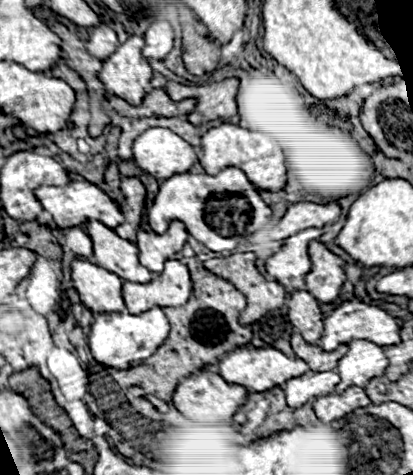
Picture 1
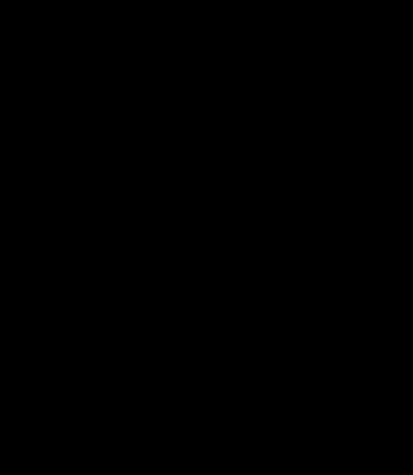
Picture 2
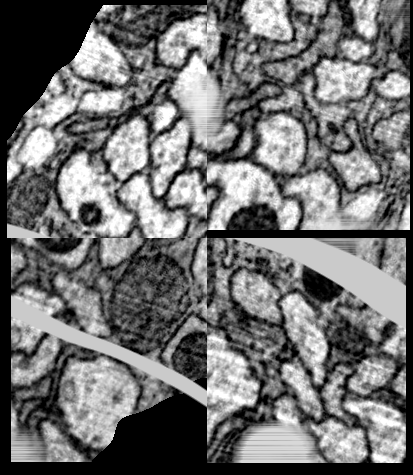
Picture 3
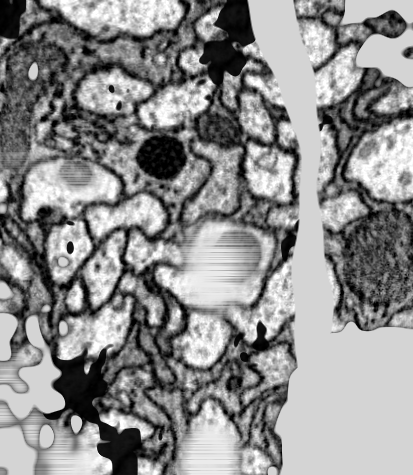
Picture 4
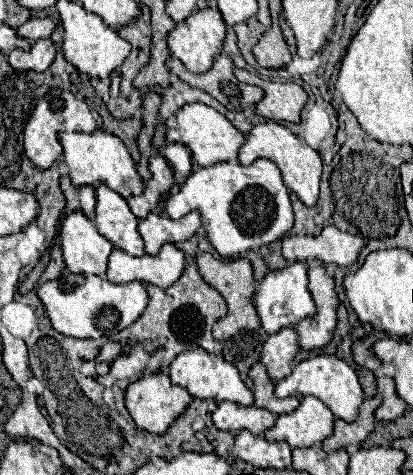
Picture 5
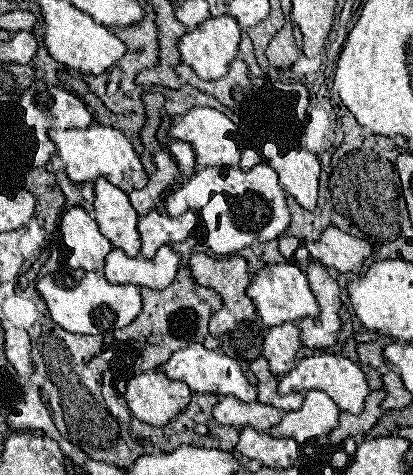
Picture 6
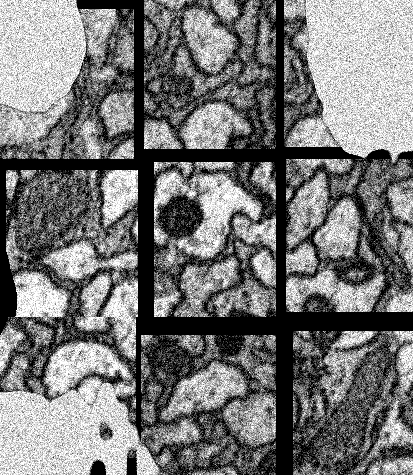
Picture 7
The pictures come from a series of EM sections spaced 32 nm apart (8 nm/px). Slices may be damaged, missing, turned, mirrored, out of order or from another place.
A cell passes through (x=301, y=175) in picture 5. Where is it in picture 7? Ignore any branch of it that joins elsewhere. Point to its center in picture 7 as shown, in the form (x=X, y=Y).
(x=122, y=187)

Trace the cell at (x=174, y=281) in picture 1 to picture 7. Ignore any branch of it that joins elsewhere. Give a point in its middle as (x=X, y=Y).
(x=267, y=272)

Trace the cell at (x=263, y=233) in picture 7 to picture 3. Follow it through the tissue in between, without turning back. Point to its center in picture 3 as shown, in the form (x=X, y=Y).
(x=186, y=190)

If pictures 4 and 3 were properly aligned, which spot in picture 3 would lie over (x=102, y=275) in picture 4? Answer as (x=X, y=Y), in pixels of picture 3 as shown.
(x=172, y=149)

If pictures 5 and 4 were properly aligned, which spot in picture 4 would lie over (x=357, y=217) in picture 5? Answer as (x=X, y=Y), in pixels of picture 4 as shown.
(x=371, y=236)

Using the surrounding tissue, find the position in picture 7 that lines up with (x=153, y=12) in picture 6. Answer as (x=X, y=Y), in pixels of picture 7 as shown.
(x=262, y=10)

